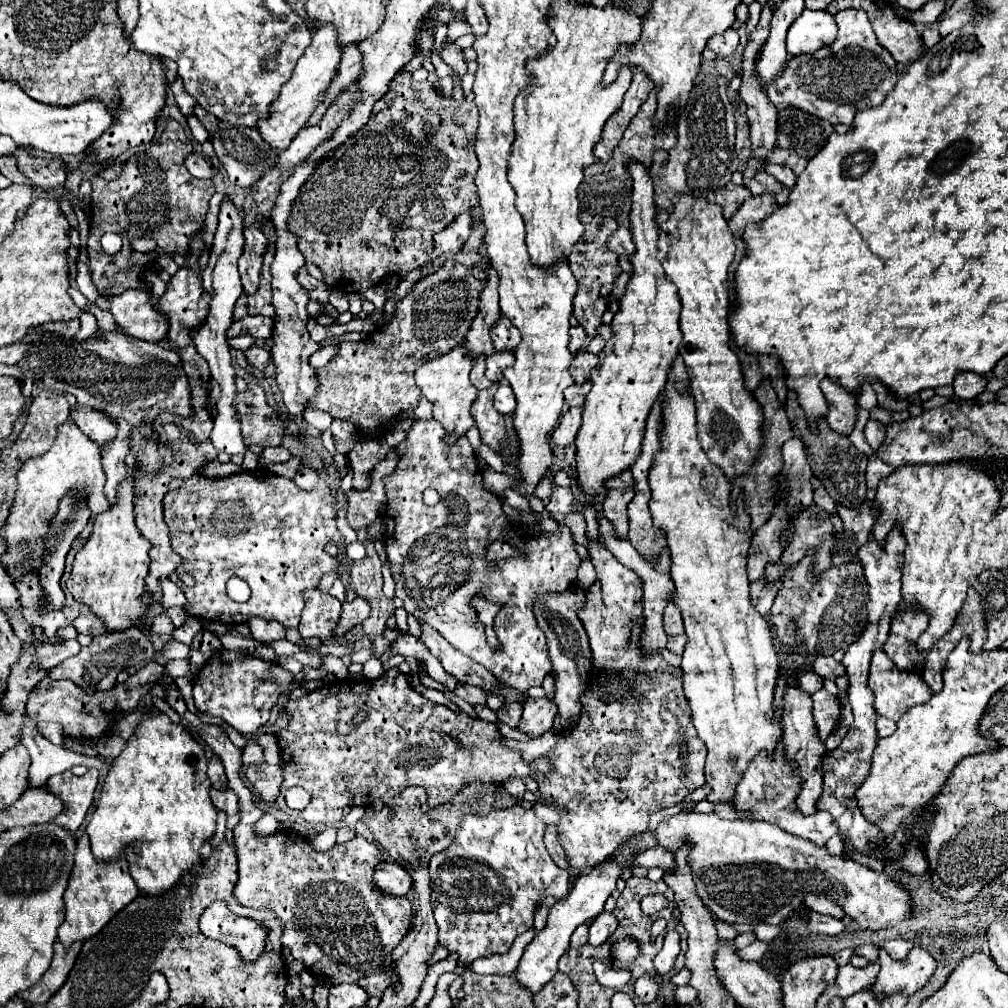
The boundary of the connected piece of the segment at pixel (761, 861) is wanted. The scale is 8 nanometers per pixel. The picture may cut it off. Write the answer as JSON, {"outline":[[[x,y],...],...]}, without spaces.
{"outline":[[[674,814],[658,824],[654,830],[656,840],[666,850],[676,850],[680,846],[680,838],[688,838],[692,842],[692,854],[688,854],[688,862],[692,862],[692,870],[696,874],[698,894],[704,904],[724,922],[748,922],[748,924],[772,924],[780,926],[796,906],[802,904],[806,894],[824,894],[836,900],[844,912],[866,930],[882,930],[890,928],[896,922],[910,916],[910,894],[892,882],[884,872],[874,872],[850,858],[830,856],[824,846],[816,846],[800,836],[792,836],[786,830],[780,830],[776,824],[764,820],[722,820],[714,814]]]}

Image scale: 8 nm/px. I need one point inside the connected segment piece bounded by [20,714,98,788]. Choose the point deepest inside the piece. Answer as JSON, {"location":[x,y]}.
{"location":[47,759]}

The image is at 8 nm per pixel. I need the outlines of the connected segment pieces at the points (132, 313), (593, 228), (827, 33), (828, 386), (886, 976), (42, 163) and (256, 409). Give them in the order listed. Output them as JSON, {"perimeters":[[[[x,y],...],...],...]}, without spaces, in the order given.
{"perimeters":[[[[146,282],[142,288],[114,296],[110,312],[126,334],[146,342],[158,342],[168,334],[168,316],[156,304],[152,282]]],[[[582,214],[582,222],[586,226],[586,234],[582,236],[580,242],[572,246],[572,252],[568,256],[572,274],[578,280],[578,292],[574,296],[574,316],[578,318],[580,326],[588,332],[588,336],[596,334],[596,328],[602,322],[602,314],[606,312],[608,306],[608,294],[612,290],[612,282],[616,276],[622,272],[618,266],[616,254],[610,254],[606,250],[606,240],[612,236],[612,232],[618,228],[616,218],[604,218],[604,216],[592,216],[592,214]]],[[[804,10],[790,26],[786,36],[786,48],[790,56],[814,54],[822,46],[830,46],[836,40],[838,24],[826,10]]],[[[824,378],[824,382],[820,382],[820,388],[828,402],[828,426],[840,434],[850,434],[856,422],[856,396],[846,392],[830,378]]],[[[914,946],[906,960],[894,960],[886,950],[880,950],[880,964],[882,970],[874,984],[874,992],[884,998],[896,992],[912,996],[930,980],[936,968],[936,960],[922,946]]],[[[22,148],[16,150],[14,156],[18,170],[32,180],[38,190],[52,192],[64,186],[68,172],[66,172],[66,164],[60,158],[36,158]]],[[[236,406],[236,410],[240,410],[242,436],[246,446],[258,444],[266,448],[280,444],[284,426],[272,406]]]]}

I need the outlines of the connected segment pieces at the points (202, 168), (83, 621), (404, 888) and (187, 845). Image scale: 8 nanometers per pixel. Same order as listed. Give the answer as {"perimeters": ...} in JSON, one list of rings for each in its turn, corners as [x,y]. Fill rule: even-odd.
{"perimeters":[[[[192,152],[186,158],[186,168],[192,176],[196,178],[212,178],[212,166],[210,162],[200,154],[200,152]]],[[[90,614],[90,616],[78,616],[72,624],[76,626],[76,630],[80,634],[94,634],[94,636],[98,636],[98,634],[106,632],[106,628],[102,626],[102,620],[96,618],[94,614]]],[[[380,862],[380,866],[376,866],[374,878],[376,886],[380,886],[384,894],[406,896],[412,890],[410,874],[402,866],[396,866],[396,862]]],[[[152,712],[152,716],[144,718],[126,744],[124,752],[114,760],[114,768],[106,774],[100,802],[86,826],[96,860],[100,858],[102,862],[110,862],[124,856],[130,876],[134,878],[142,896],[154,898],[176,888],[182,876],[200,864],[200,850],[208,840],[212,840],[216,832],[218,810],[210,800],[210,778],[206,768],[208,760],[204,750],[192,742],[190,734],[186,734],[182,726],[172,724],[160,712]]]]}

